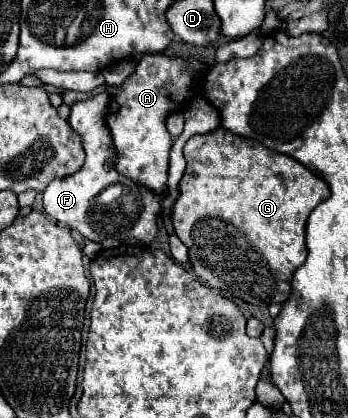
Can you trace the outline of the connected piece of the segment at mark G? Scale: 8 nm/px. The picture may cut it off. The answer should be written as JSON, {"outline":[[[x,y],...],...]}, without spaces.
{"outline":[[[216,128],[214,132],[208,132],[208,134],[196,134],[192,136],[188,142],[186,142],[186,148],[184,148],[184,158],[188,162],[186,166],[186,172],[180,180],[180,196],[172,208],[172,224],[174,224],[174,230],[176,230],[176,236],[188,246],[188,256],[190,256],[190,266],[192,266],[192,272],[198,276],[198,280],[210,288],[214,288],[220,296],[232,300],[240,312],[246,316],[246,318],[260,318],[260,320],[268,320],[268,306],[270,304],[284,304],[290,296],[290,280],[292,280],[292,274],[296,268],[300,268],[306,260],[306,244],[304,244],[304,228],[306,228],[306,218],[310,216],[310,212],[320,204],[324,202],[328,196],[330,196],[330,188],[328,184],[318,178],[314,172],[308,172],[308,168],[300,162],[296,162],[294,158],[290,156],[284,156],[284,154],[276,154],[272,150],[268,150],[264,144],[260,144],[258,140],[252,140],[252,138],[244,138],[244,136],[238,136],[238,134],[232,134],[230,130],[226,128]]]}

